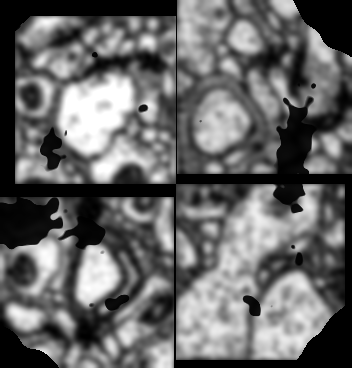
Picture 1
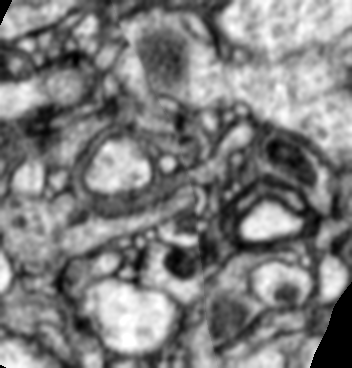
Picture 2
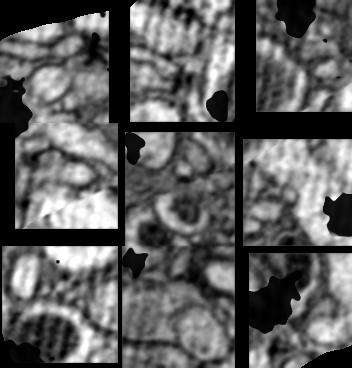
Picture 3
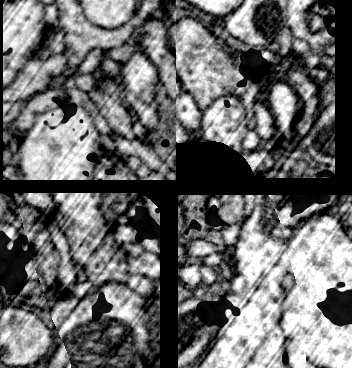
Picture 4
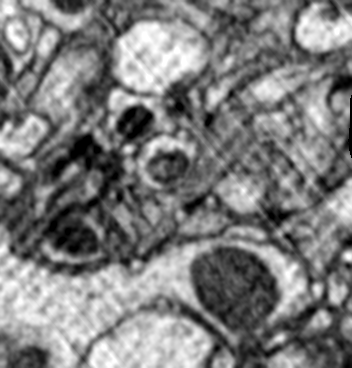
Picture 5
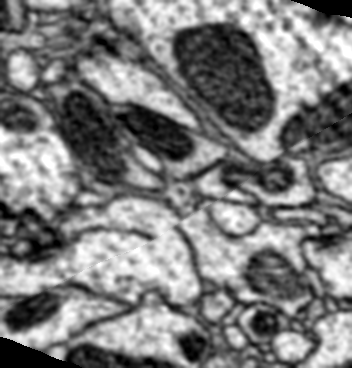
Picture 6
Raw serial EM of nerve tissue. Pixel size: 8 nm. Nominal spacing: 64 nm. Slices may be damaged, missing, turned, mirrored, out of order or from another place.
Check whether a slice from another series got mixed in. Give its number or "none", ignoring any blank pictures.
6

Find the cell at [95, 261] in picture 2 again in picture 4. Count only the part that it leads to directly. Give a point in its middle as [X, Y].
[109, 97]

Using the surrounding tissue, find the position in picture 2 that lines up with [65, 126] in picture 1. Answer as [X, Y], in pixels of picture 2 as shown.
[147, 338]

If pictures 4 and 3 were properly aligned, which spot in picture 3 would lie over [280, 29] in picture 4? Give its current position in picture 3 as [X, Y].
[171, 241]

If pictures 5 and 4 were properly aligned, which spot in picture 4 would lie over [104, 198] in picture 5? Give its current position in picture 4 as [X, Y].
[319, 83]

